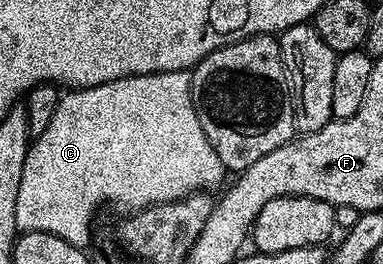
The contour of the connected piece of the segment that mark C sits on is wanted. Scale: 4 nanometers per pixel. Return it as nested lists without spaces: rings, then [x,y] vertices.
[[[185,71],[169,73],[151,73],[150,75],[134,75],[123,77],[110,83],[102,83],[85,89],[72,89],[61,96],[58,107],[54,111],[50,123],[46,123],[46,131],[38,135],[28,146],[26,167],[22,167],[22,183],[18,183],[18,199],[16,200],[16,228],[25,233],[49,233],[58,239],[66,239],[66,243],[87,246],[94,232],[92,216],[99,211],[100,205],[117,205],[124,211],[139,211],[152,205],[161,205],[167,201],[180,201],[197,191],[211,190],[211,185],[219,183],[226,176],[222,159],[218,159],[218,151],[210,147],[210,139],[206,139],[206,131],[198,123],[196,106],[192,103],[192,79]]]

